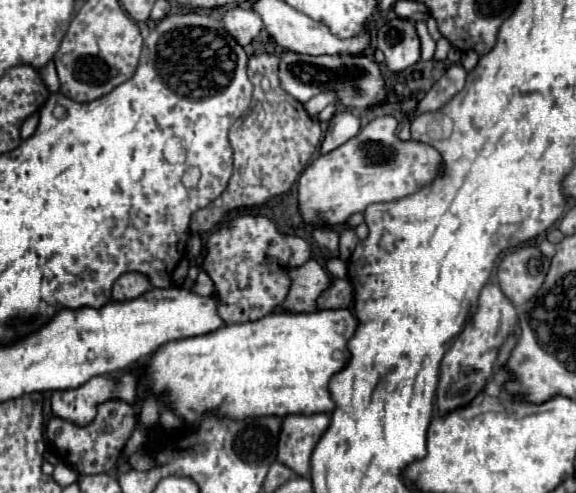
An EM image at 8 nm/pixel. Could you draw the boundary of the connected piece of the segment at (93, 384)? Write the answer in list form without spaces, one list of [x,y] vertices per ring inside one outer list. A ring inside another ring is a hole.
[[[127,369],[119,377],[93,377],[73,391],[55,391],[51,395],[51,409],[57,417],[87,425],[95,417],[95,407],[107,399],[123,399],[135,403],[137,379]]]

